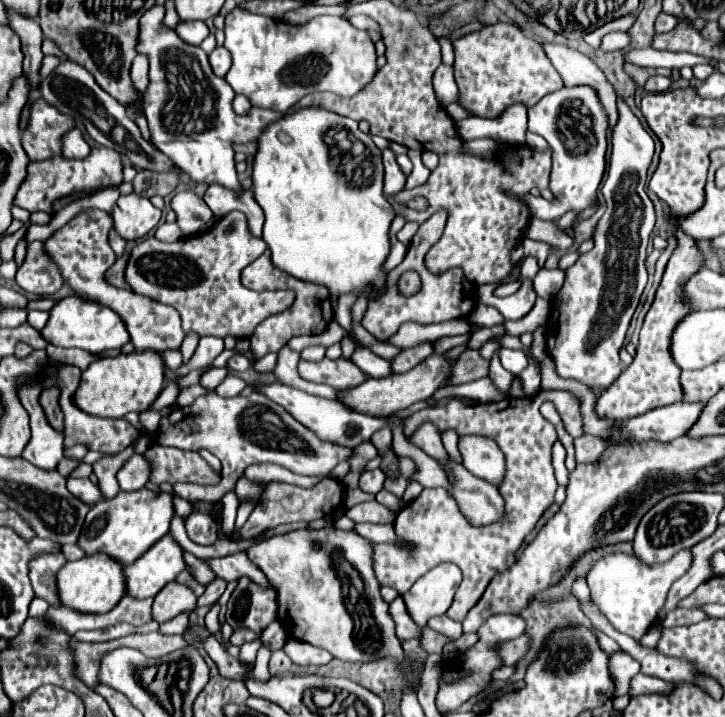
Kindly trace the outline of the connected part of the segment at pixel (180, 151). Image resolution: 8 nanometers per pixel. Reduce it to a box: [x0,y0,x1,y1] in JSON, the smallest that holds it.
[137,4,283,190]

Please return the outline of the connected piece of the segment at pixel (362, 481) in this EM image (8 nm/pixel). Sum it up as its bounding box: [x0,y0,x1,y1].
[359,468,385,494]

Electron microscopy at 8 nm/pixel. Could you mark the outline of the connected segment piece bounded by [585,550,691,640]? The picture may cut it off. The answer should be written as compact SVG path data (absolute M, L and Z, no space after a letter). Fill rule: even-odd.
M679 550L671 560L653 566L639 564L639 558L635 554L611 552L591 566L585 580L591 590L593 602L603 610L603 614L611 620L611 624L619 632L639 640L653 626L659 612L663 610L671 584L677 578L681 578L689 570L689 566L691 566L691 550Z

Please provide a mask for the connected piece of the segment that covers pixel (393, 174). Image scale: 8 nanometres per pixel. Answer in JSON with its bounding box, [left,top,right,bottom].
[382,148,405,200]

